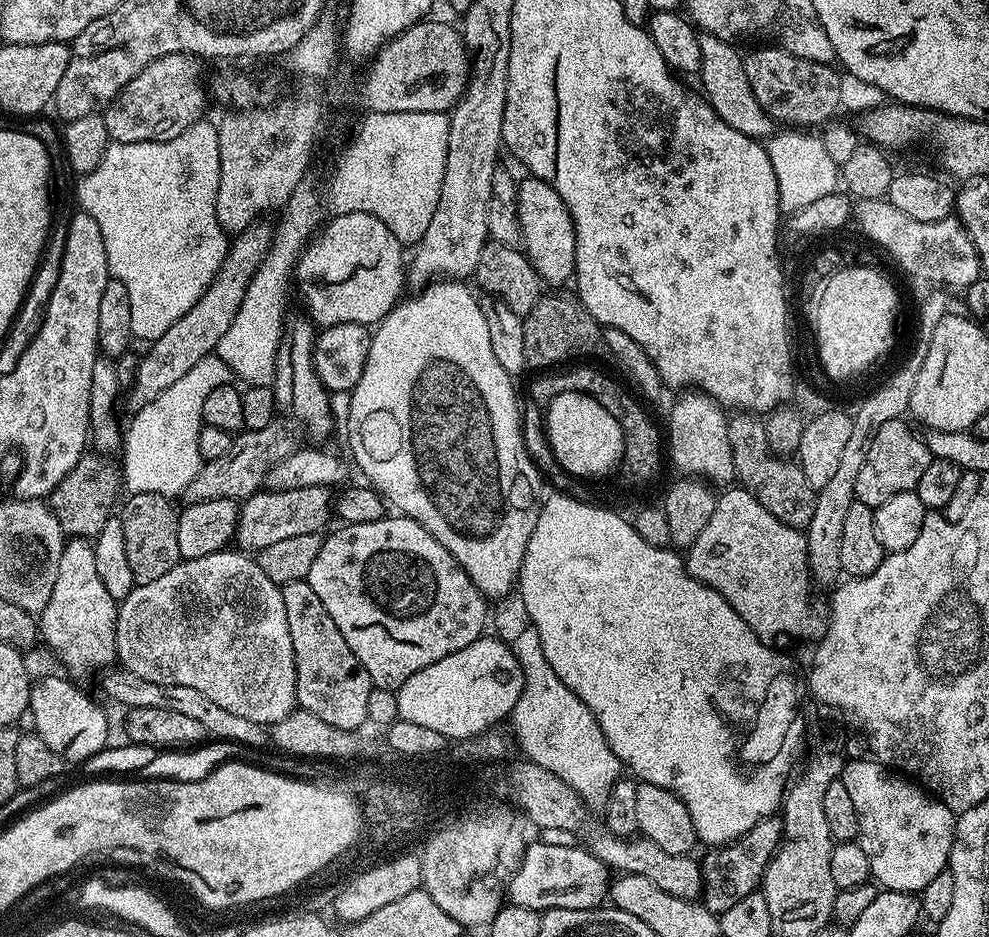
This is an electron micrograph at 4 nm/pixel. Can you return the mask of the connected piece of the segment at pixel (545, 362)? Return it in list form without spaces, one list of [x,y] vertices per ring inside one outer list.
[[[544,294],[534,306],[534,310],[530,310],[530,314],[524,317],[522,339],[526,341],[527,367],[548,370],[553,366],[563,365],[560,364],[563,360],[572,360],[575,356],[588,356],[596,347],[599,349],[602,344],[602,326],[575,295]]]

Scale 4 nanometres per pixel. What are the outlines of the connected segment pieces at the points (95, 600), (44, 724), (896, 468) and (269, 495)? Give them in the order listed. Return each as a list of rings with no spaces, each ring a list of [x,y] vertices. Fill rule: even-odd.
[[[72,538],[67,541],[62,550],[62,556],[58,563],[58,576],[54,579],[54,590],[50,595],[50,600],[45,608],[38,614],[38,636],[41,641],[44,640],[52,647],[52,652],[68,667],[67,675],[72,678],[80,678],[76,676],[88,676],[91,672],[99,673],[101,670],[111,669],[117,663],[116,655],[116,618],[118,602],[114,598],[110,598],[110,593],[106,590],[106,586],[102,586],[102,578],[98,578],[98,569],[94,562],[94,550],[92,549],[93,541],[88,538]]]
[[[63,675],[61,676],[44,676],[41,680],[37,679],[33,683],[32,689],[30,690],[30,702],[28,703],[30,717],[32,716],[32,724],[36,727],[33,728],[35,736],[42,738],[42,742],[46,742],[46,746],[50,746],[50,750],[54,750],[54,754],[58,754],[61,760],[67,762],[69,765],[76,764],[76,766],[80,766],[90,757],[109,747],[108,716],[104,713],[102,705],[95,704],[76,685],[79,683],[73,682]]]
[[[901,418],[885,422],[879,428],[878,434],[874,434],[874,442],[870,442],[866,462],[862,462],[862,470],[858,470],[857,500],[875,510],[882,506],[882,502],[890,502],[894,494],[915,492],[926,466],[930,466],[934,458],[924,445],[923,435],[917,432],[916,436],[915,430],[917,431],[907,419]]]
[[[302,486],[302,490],[273,492],[261,490],[239,505],[240,517],[236,523],[234,544],[248,554],[258,554],[273,542],[298,538],[298,534],[323,533],[334,516],[334,492],[331,487]]]

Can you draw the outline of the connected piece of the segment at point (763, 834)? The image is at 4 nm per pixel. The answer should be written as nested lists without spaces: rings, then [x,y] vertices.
[[[779,815],[762,818],[746,834],[742,834],[727,846],[716,846],[702,856],[700,874],[702,876],[702,903],[711,912],[721,913],[730,910],[734,902],[742,902],[746,894],[757,891],[764,879],[766,866],[780,846],[784,821]]]

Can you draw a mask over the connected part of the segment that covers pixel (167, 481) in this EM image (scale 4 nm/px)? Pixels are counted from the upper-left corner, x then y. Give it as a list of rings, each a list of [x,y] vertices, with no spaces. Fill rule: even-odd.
[[[217,358],[203,360],[186,378],[174,382],[166,394],[135,413],[129,424],[127,421],[122,445],[122,484],[129,493],[162,494],[169,498],[184,493],[204,463],[198,450],[198,434],[204,425],[202,402],[215,387],[232,384],[233,380],[233,372],[226,362]]]

